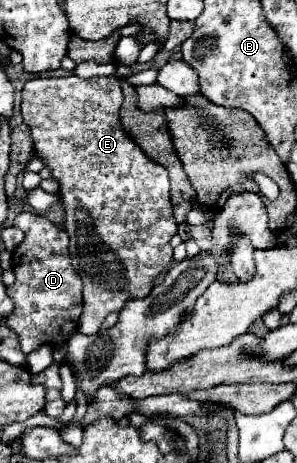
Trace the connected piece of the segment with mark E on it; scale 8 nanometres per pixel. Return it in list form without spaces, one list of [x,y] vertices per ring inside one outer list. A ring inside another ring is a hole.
[[[69,75],[69,77],[37,77],[37,79],[27,81],[25,87],[23,87],[23,91],[21,91],[21,115],[23,115],[23,121],[31,129],[33,147],[47,161],[47,165],[53,169],[53,177],[61,185],[59,197],[63,201],[63,211],[65,211],[65,231],[71,237],[71,245],[69,245],[71,261],[73,261],[75,271],[83,279],[83,301],[85,301],[85,307],[83,307],[81,319],[79,319],[79,333],[85,333],[85,335],[97,333],[101,329],[103,319],[111,311],[119,311],[125,301],[147,297],[147,291],[151,291],[151,287],[153,287],[153,279],[173,259],[173,249],[171,249],[169,241],[177,233],[177,223],[175,223],[173,205],[171,205],[171,199],[169,199],[169,175],[167,175],[167,169],[163,165],[155,163],[153,159],[149,159],[143,153],[143,149],[139,145],[135,145],[135,139],[123,129],[121,119],[119,119],[121,103],[123,103],[123,93],[121,93],[121,85],[119,85],[119,79],[117,77],[91,77],[91,79],[81,79],[77,75]]]

